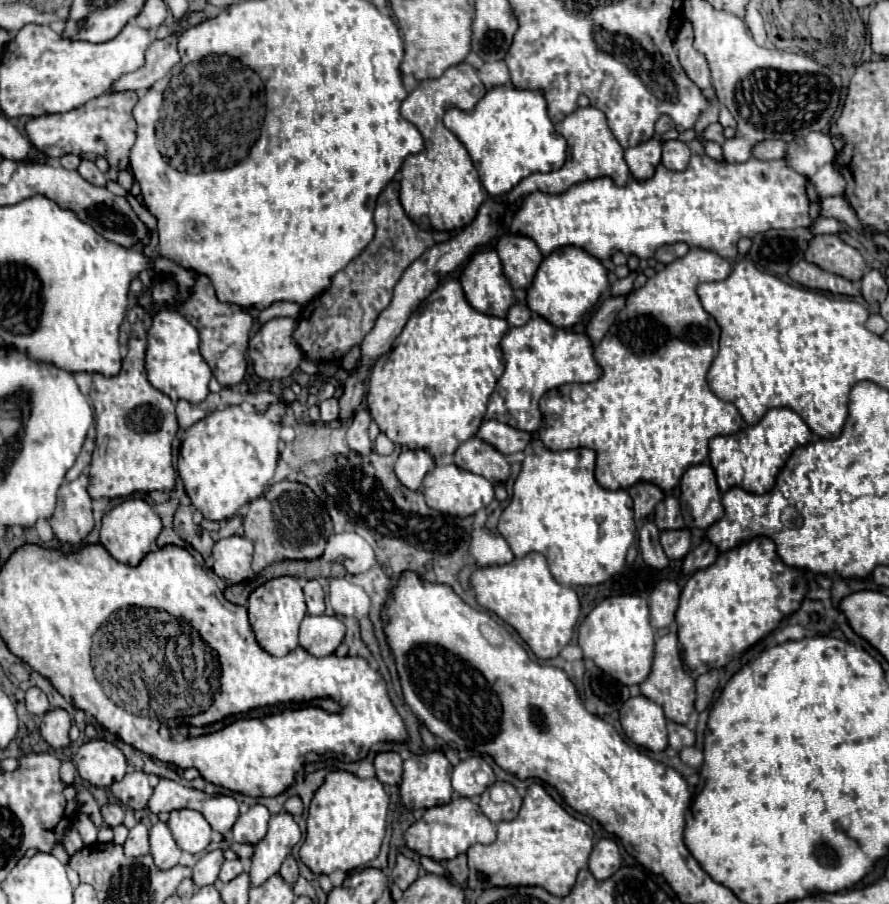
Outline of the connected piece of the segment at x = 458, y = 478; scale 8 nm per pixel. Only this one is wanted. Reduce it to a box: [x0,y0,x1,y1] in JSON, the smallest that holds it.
[422,465,494,517]

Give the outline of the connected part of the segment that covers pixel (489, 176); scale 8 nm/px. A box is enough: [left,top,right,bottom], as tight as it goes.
[444,87,566,197]

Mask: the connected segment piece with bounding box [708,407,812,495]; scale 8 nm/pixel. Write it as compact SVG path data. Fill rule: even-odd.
M770 409L758 425L752 425L744 431L738 431L734 435L728 437L714 437L710 439L710 465L716 473L718 479L718 487L720 491L728 491L732 487L740 487L744 491L750 493L766 493L770 491L770 487L776 481L776 475L780 473L782 465L788 461L790 453L796 447L808 445L810 443L810 429L808 425L802 421L802 417L798 417L798 413L794 413L792 409Z

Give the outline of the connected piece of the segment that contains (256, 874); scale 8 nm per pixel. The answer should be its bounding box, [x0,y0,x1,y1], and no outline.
[250,813,300,887]

